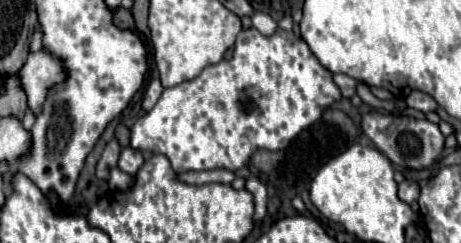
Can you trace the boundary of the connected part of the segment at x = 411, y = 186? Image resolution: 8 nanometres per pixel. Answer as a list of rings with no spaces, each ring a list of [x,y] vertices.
[[[401,181],[399,183],[399,199],[405,203],[413,203],[419,197],[419,187],[415,181]]]

